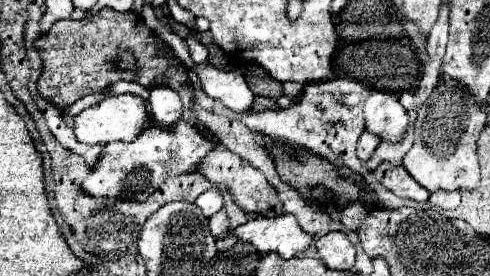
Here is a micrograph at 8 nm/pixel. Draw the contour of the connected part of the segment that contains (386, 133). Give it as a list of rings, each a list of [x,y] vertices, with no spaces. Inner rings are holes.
[[[370,91],[364,105],[366,127],[386,141],[398,141],[408,127],[406,109],[398,101],[396,93],[390,91]]]

